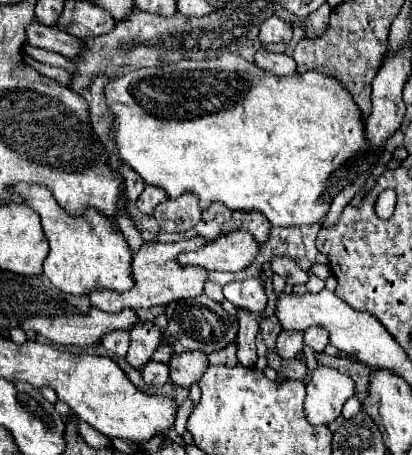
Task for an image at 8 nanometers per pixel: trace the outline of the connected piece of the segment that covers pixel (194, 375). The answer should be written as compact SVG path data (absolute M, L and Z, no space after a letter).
M181 353L173 355L169 369L171 369L171 383L177 387L189 389L193 383L197 383L205 369L207 369L207 355L205 353Z

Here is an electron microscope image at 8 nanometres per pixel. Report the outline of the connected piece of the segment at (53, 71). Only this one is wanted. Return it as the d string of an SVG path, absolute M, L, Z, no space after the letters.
M23 55L23 62L25 65L32 67L42 75L49 77L51 79L55 79L61 85L69 86L71 83L71 75L70 73L60 67L49 66L43 63L40 63L29 57L28 55Z

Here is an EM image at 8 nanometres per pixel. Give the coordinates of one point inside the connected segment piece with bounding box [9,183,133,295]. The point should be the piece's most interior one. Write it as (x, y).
(86, 253)

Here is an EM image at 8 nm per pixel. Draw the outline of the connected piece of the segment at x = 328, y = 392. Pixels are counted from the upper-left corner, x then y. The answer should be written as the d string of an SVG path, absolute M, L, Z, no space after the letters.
M319 365L307 383L305 417L311 425L333 423L349 397L355 395L353 379L337 369Z

